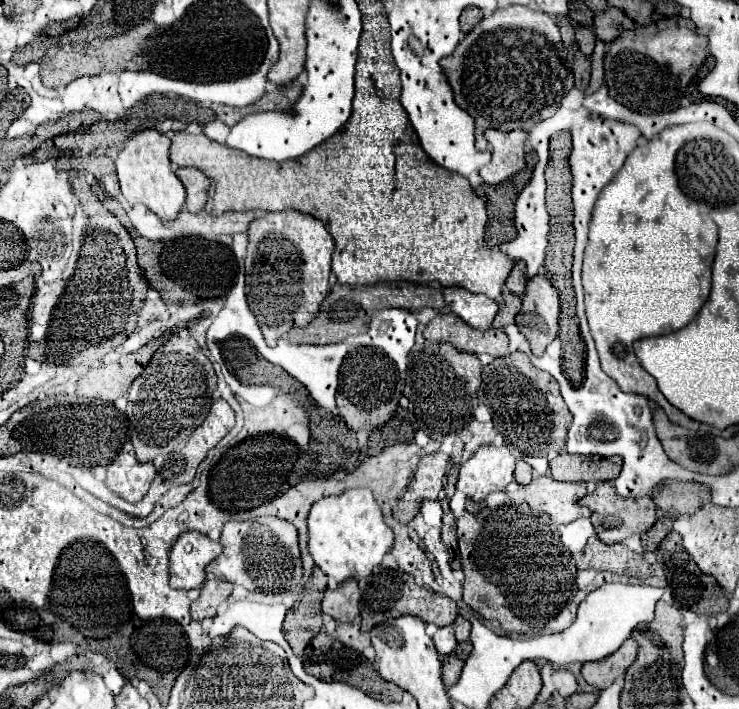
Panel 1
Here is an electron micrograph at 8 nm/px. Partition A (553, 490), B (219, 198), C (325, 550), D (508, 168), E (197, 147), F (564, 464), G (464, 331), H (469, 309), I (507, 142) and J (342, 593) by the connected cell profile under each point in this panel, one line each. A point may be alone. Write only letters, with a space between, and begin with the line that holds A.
A
B E
C
D I
F
G
H
J

